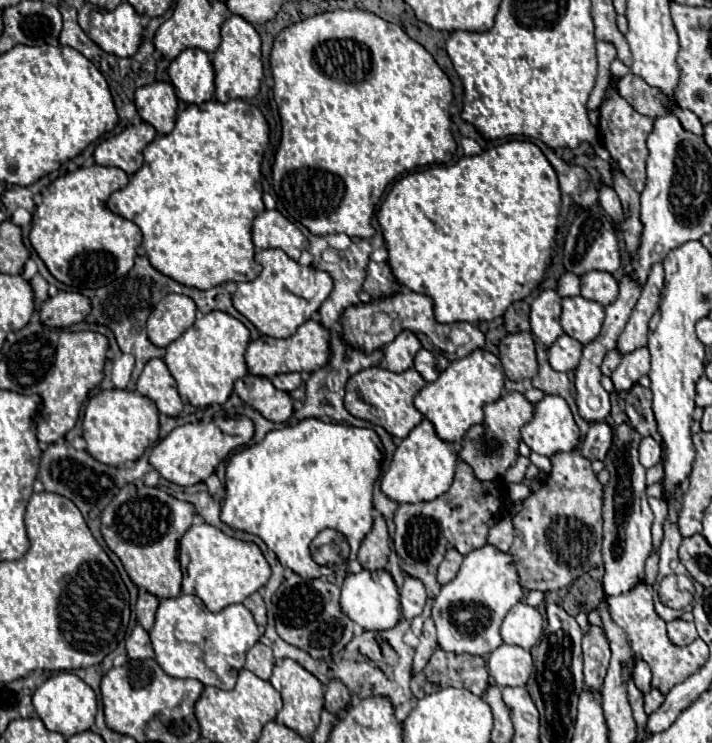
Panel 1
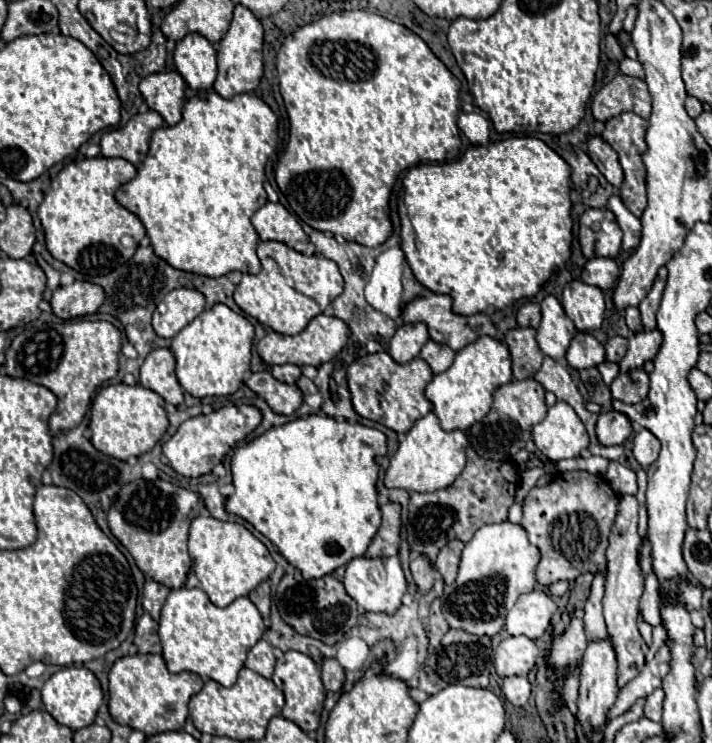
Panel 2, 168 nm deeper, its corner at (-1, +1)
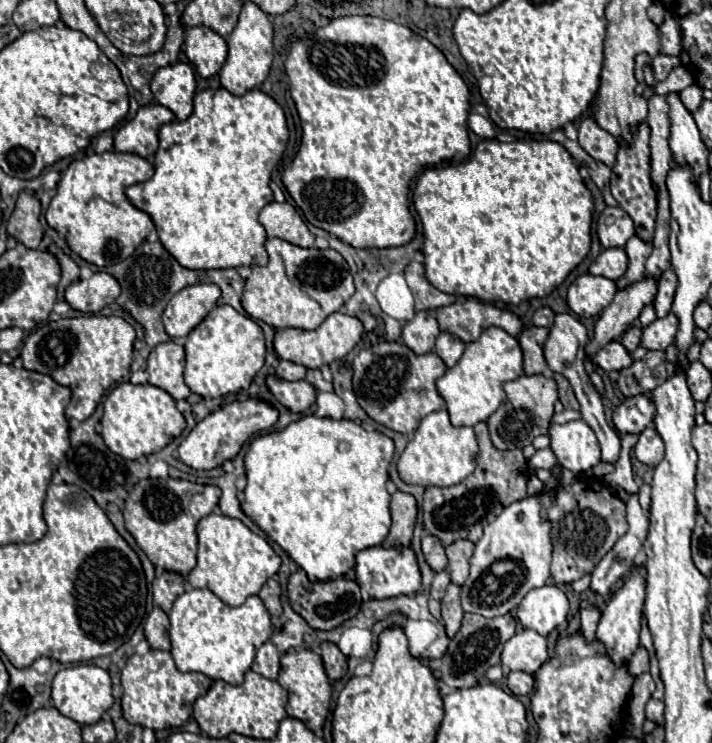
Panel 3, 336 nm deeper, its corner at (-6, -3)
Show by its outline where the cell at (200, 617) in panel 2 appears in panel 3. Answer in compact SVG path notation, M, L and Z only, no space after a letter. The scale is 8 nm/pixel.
M190 589L182 593L170 611L172 659L178 671L200 671L210 679L222 679L230 685L242 685L256 649L270 639L272 623L258 595L250 595L242 605L230 607L210 589Z

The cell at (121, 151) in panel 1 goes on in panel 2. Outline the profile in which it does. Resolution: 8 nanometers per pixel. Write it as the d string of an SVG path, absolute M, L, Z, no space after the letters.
M155 111L131 117L131 121L101 137L103 157L121 157L133 165L139 165L149 149L151 133L163 125L163 117Z

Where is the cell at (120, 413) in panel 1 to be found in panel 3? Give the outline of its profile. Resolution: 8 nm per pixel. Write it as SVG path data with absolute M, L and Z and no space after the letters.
M120 383L116 385L110 395L104 401L104 415L100 421L100 435L108 449L118 453L124 459L140 459L142 455L152 455L164 449L172 439L180 437L182 431L186 429L186 419L184 415L176 409L176 401L160 387L144 383L144 385L134 385L134 383Z

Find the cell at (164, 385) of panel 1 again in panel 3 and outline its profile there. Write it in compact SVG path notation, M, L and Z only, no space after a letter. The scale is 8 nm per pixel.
M176 341L156 345L148 355L146 371L150 375L148 383L168 391L176 401L190 395L190 389L184 383L184 347Z

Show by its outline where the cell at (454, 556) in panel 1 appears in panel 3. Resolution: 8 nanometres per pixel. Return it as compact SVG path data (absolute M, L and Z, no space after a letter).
M460 539L454 541L452 545L446 547L446 555L448 555L448 571L452 575L452 583L462 585L468 577L468 569L470 569L470 557L474 551L474 543L468 539Z

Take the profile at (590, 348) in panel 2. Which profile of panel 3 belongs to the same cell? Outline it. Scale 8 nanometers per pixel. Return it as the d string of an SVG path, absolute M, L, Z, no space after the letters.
M612 341L604 349L600 349L600 353L596 353L594 361L604 371L620 371L624 367L630 367L634 359L620 341Z

